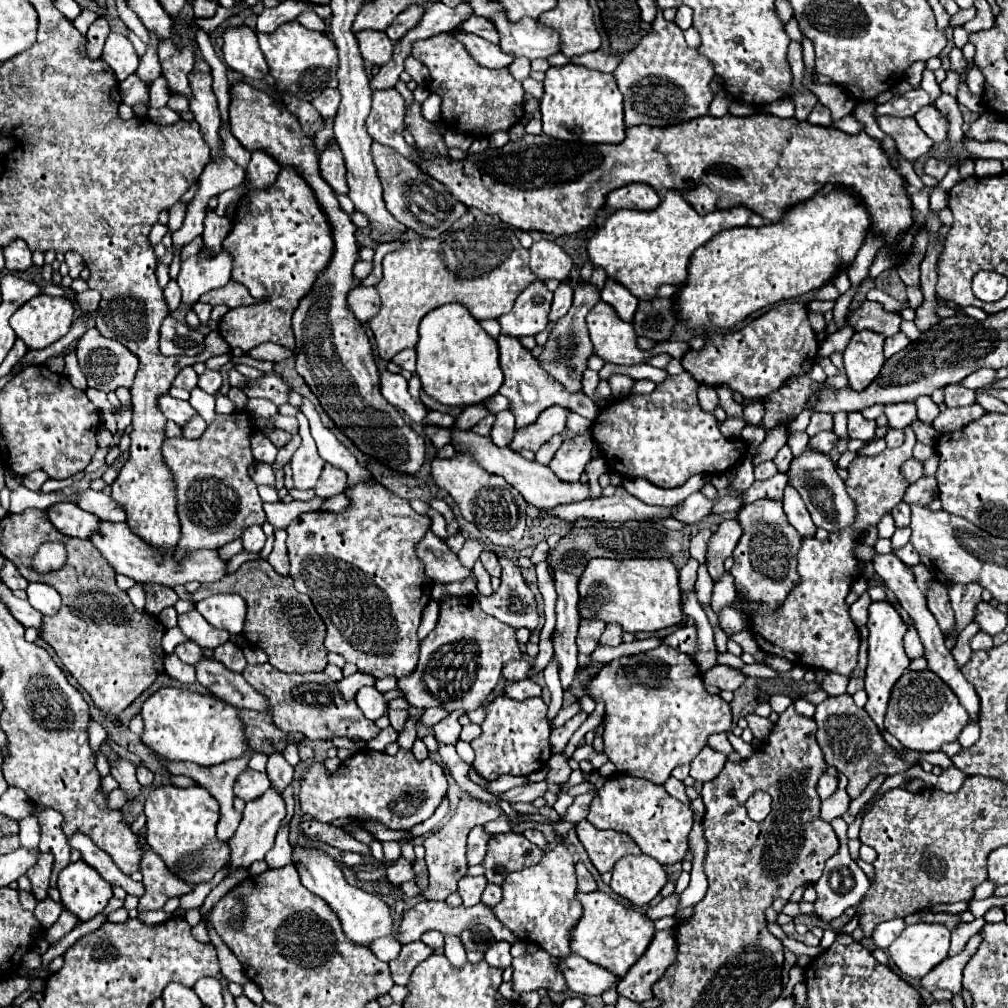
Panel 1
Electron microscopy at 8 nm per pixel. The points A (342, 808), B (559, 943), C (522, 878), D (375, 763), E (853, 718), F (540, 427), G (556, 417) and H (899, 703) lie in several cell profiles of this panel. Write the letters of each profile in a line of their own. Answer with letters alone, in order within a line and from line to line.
A D
B C
E
F G
H

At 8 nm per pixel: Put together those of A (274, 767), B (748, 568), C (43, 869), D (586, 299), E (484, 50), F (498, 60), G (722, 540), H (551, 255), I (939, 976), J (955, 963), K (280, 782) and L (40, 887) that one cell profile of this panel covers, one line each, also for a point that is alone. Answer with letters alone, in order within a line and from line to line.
A K
B
C L
D
E F
G
H
I J

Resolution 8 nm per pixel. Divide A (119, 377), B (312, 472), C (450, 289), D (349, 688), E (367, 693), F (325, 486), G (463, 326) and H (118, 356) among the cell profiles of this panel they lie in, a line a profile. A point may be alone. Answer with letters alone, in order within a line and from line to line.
A H
B
C
D
E
F
G

